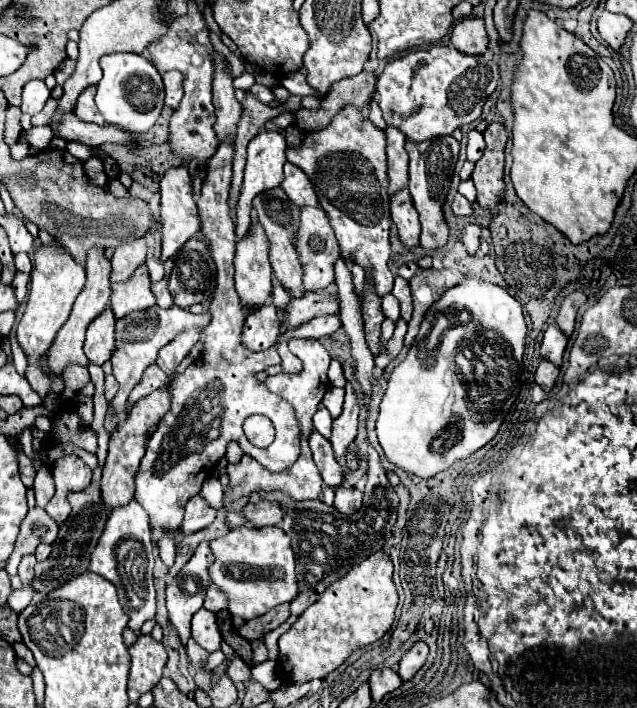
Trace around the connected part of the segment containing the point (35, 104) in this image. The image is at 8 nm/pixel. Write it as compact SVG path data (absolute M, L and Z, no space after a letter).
M32 80L32 82L28 82L24 86L22 106L20 108L22 108L22 112L34 116L34 114L38 114L44 108L48 98L50 98L50 90L46 88L46 84L40 82L40 80Z

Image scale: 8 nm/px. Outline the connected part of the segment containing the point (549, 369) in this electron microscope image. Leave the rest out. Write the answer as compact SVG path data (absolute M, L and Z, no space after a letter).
M540 360L534 378L536 378L536 382L542 386L544 392L550 392L550 390L554 388L556 378L558 378L558 366L552 364L552 362L548 362L548 360Z

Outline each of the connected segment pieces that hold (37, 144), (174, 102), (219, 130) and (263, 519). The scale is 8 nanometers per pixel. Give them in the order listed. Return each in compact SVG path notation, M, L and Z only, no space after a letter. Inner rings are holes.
M36 126L36 128L28 130L28 132L22 130L22 136L28 138L28 142L30 142L32 148L44 150L46 146L50 146L50 142L52 142L52 138L54 138L54 132L52 132L50 126Z
M166 72L164 76L164 90L166 90L166 106L176 110L182 100L182 78L180 72Z
M216 54L216 80L212 82L214 92L214 108L216 108L216 136L220 142L234 142L236 128L242 118L242 106L234 98L232 76L226 70L224 60Z
M260 500L260 502L250 502L244 506L242 510L244 518L256 526L256 528L264 528L264 526L278 526L282 520L282 510L278 504L268 502L268 500Z

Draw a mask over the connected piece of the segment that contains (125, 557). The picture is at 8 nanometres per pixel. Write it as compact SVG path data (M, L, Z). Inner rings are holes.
M132 500L130 504L112 510L106 522L104 534L100 536L90 556L92 558L90 570L110 580L118 588L118 598L124 612L128 612L130 616L128 628L132 630L140 630L142 624L152 620L156 614L156 598L154 598L154 584L152 584L154 554L152 554L150 538L152 538L152 532L148 526L148 514L136 500Z

